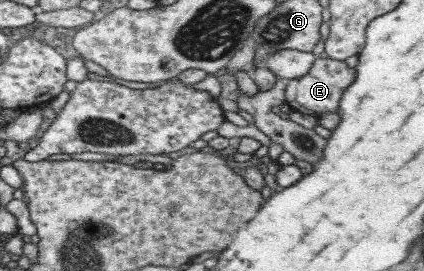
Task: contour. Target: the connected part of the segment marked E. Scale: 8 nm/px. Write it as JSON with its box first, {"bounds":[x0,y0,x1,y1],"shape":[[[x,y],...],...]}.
{"bounds":[284,58,357,116],"shape":[[[317,58],[314,60],[310,71],[302,77],[289,79],[284,94],[284,107],[288,111],[301,112],[319,116],[325,112],[338,112],[341,97],[345,90],[355,82],[357,72],[350,68],[345,61],[336,61],[327,58]]]}

